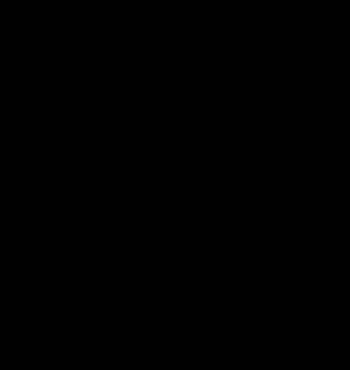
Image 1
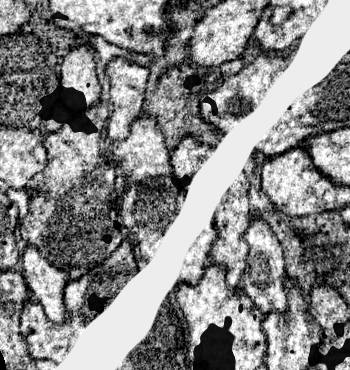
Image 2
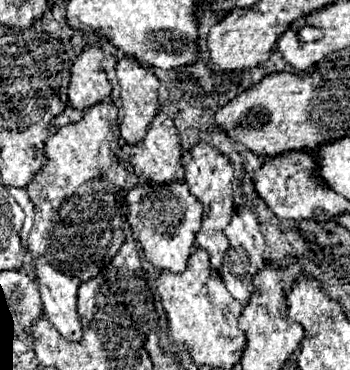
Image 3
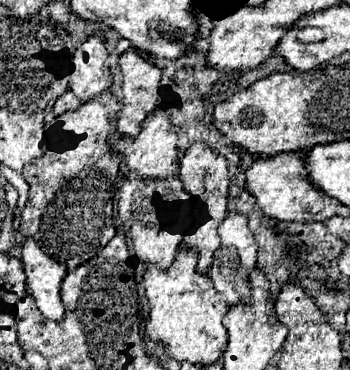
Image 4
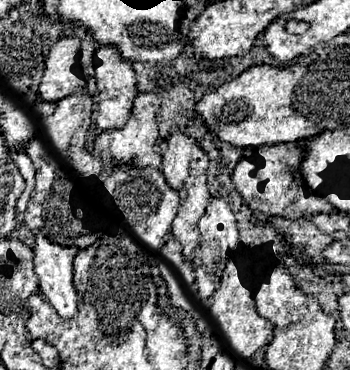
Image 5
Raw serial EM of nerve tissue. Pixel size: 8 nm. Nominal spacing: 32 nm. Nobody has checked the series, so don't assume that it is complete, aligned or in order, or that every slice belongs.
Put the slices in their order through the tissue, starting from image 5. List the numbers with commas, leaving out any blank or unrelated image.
5, 3, 4, 2

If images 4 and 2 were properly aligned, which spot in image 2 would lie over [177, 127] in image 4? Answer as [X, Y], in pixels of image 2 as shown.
[166, 122]

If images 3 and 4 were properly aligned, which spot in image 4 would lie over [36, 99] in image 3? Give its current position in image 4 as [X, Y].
[38, 81]

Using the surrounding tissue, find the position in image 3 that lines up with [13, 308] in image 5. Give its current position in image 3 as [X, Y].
[22, 336]

